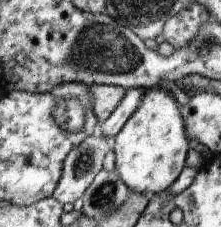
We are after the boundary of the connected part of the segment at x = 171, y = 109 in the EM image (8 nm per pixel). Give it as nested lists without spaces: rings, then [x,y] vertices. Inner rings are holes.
[[[166,89],[146,90],[137,111],[115,136],[115,170],[130,191],[153,196],[169,190],[186,166],[190,142],[180,105]]]

